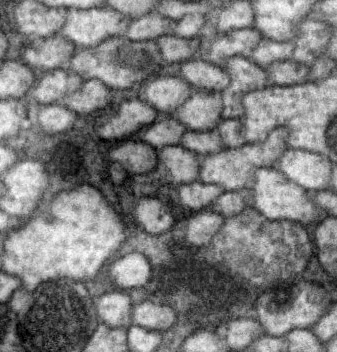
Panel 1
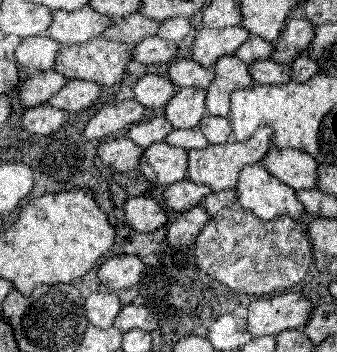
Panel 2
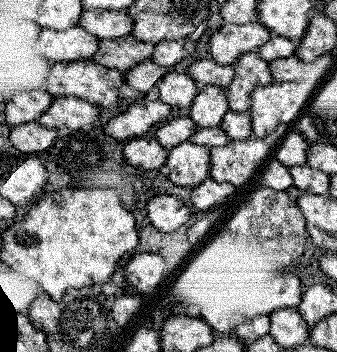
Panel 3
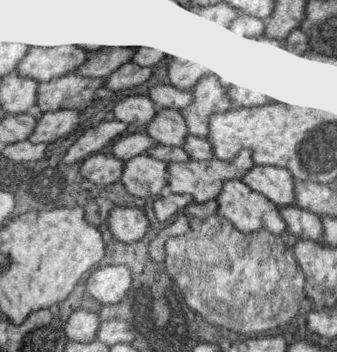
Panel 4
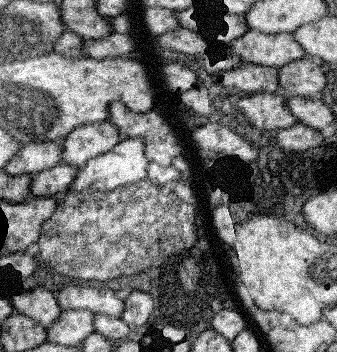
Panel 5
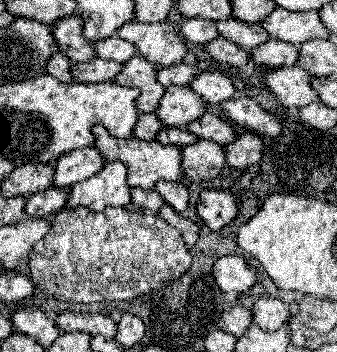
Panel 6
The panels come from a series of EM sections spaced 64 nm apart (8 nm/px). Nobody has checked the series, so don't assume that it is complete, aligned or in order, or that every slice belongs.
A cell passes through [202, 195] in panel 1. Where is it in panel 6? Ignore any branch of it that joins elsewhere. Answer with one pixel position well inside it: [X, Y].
[175, 194]

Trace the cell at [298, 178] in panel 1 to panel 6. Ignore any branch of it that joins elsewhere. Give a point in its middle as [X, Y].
[75, 166]

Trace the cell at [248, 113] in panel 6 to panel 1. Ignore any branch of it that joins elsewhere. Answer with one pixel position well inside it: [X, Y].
[134, 115]

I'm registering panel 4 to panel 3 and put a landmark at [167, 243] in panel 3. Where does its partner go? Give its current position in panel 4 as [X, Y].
[136, 256]

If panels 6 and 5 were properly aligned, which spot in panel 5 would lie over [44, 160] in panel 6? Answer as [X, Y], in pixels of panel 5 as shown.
[61, 137]

